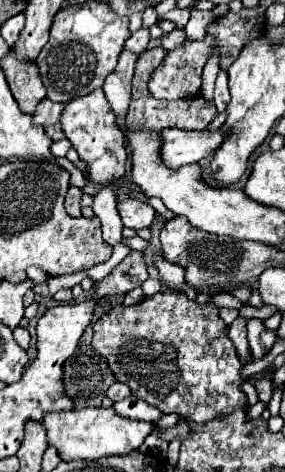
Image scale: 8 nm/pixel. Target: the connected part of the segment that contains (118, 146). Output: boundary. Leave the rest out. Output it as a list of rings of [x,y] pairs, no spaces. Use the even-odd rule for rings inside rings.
[[[101,88],[89,92],[87,96],[79,96],[67,102],[61,114],[61,126],[65,136],[71,140],[73,148],[79,152],[81,160],[89,164],[89,176],[93,182],[107,184],[111,180],[119,180],[125,174],[127,152],[123,148],[123,132]]]

